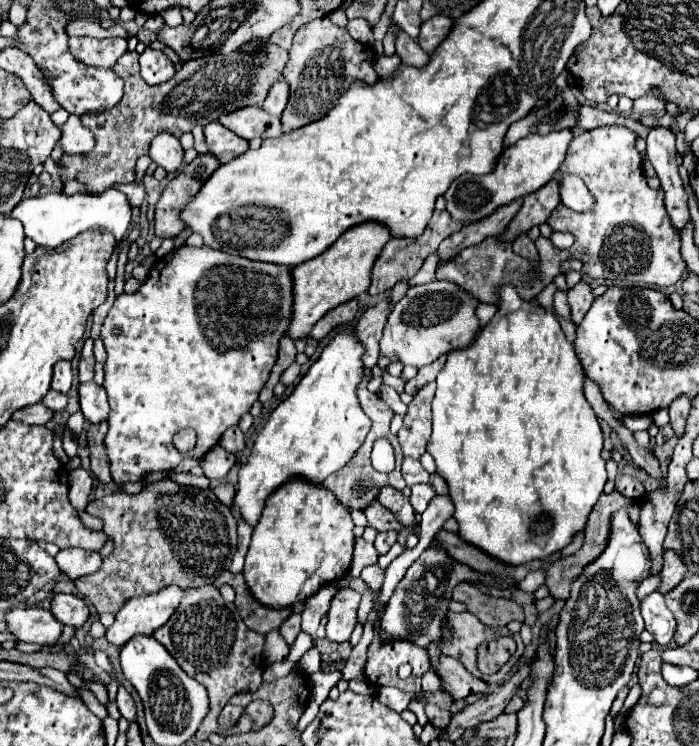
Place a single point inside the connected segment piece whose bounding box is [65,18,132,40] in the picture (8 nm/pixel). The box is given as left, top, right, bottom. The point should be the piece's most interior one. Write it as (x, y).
(76, 27)

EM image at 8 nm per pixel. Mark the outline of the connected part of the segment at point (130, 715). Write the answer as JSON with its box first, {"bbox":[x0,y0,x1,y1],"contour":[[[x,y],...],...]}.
{"bbox":[117,686,135,722],"contour":[[[119,686],[119,692],[117,692],[117,706],[119,706],[119,712],[123,718],[127,718],[129,722],[135,720],[135,702],[123,686]]]}

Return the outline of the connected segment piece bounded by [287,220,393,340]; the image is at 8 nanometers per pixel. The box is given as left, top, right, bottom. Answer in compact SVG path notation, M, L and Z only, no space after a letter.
M361 222L349 230L345 230L335 244L331 244L329 250L319 254L317 258L311 258L299 266L293 268L293 324L289 326L287 336L291 338L303 338L309 336L313 324L325 316L327 310L359 296L365 292L371 284L371 270L373 262L377 260L383 246L391 240L391 230L379 222Z

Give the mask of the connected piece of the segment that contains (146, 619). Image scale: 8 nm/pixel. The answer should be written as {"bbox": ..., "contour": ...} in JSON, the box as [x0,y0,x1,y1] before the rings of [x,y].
{"bbox":[107,584,185,648],"contour":[[[173,584],[155,594],[143,594],[127,600],[125,606],[115,614],[113,626],[107,628],[109,642],[121,648],[137,634],[155,632],[171,618],[185,594],[185,588]]]}

